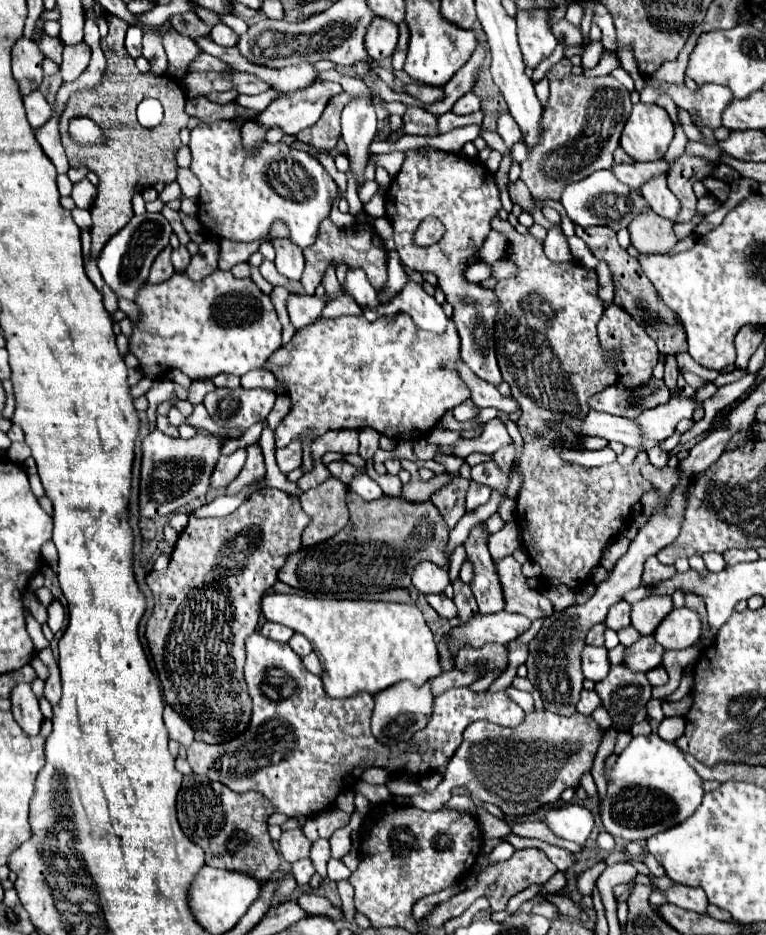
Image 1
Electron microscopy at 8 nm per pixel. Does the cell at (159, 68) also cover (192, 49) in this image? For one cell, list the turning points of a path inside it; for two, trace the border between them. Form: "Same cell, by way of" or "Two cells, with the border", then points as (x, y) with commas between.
Two cells, with the border (154, 27), (154, 32), (161, 38), (162, 45), (168, 56), (169, 69), (167, 74)

